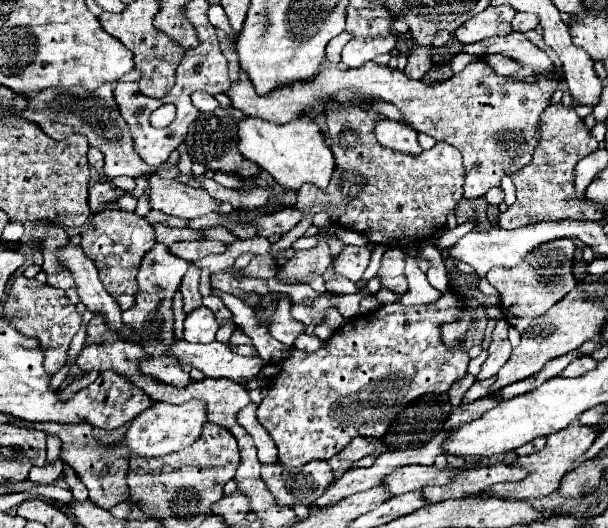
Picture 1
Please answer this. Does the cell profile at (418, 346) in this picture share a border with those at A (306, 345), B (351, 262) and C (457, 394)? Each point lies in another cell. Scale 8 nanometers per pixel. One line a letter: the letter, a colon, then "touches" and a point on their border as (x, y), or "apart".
A: touches (307, 351)
B: apart
C: touches (456, 381)

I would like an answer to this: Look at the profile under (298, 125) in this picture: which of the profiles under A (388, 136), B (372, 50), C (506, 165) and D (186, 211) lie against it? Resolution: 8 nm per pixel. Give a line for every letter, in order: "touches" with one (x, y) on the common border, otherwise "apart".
A: apart
B: apart
C: touches (274, 122)
D: apart

